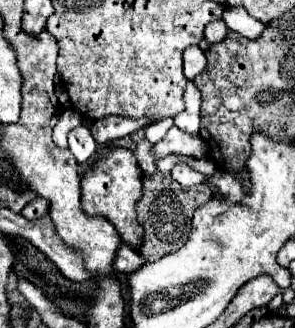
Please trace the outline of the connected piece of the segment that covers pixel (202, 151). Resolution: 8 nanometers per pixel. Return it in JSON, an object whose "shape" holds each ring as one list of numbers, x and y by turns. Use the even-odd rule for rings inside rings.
{"shape":[[171,127,167,135,153,145,151,155,153,159,161,159,169,153,179,153,179,155,195,155,197,159,207,157,207,145,199,135,187,135,179,127]]}

